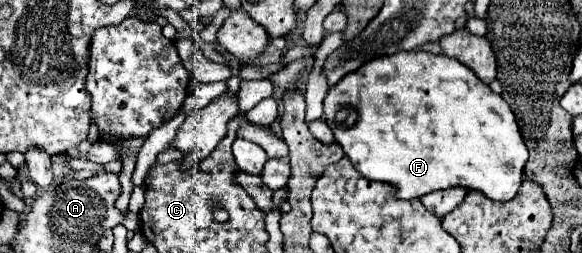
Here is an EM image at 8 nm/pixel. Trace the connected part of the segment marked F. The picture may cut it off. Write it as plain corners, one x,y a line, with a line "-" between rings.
397,51
389,57
373,59
327,91
323,111
335,141
343,147
353,167
367,179
395,185
399,199
415,199
457,185
477,189
495,201
509,201
517,195
523,181
529,151
513,111
469,67
451,57
425,51

